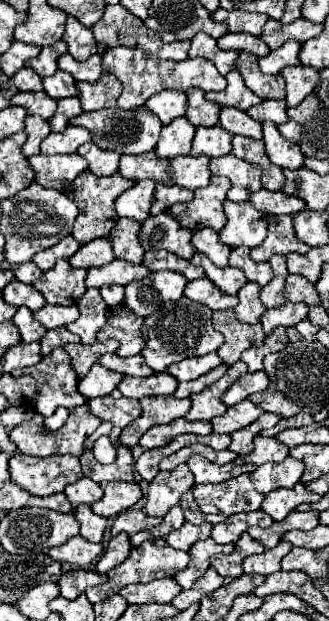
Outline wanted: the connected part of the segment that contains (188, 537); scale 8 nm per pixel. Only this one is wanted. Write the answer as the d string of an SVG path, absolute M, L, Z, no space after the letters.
M184 522L182 528L178 528L178 530L174 530L174 532L170 532L166 536L166 544L172 546L174 550L188 552L194 542L210 538L210 528L212 528L212 524L208 524L208 522L206 524L200 524L200 526L194 526L194 524Z

